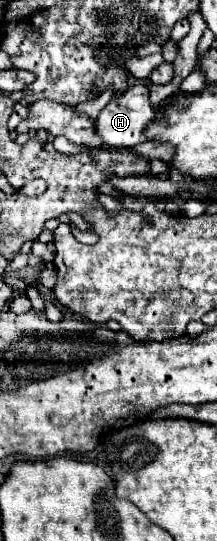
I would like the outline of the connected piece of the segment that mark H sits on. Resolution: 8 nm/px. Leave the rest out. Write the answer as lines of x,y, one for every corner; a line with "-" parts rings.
137,84
99,112
95,118
95,132
107,146
137,146
145,142
141,132
153,116
155,110
149,102
149,90
147,86

